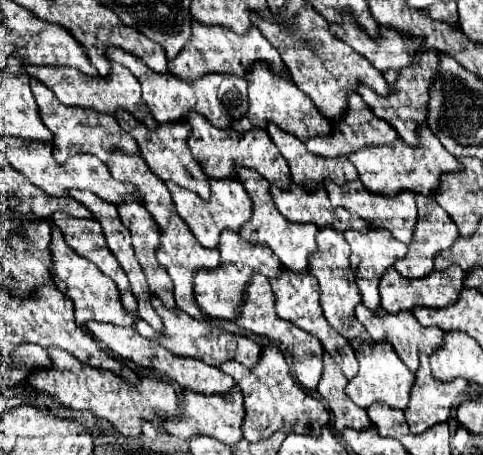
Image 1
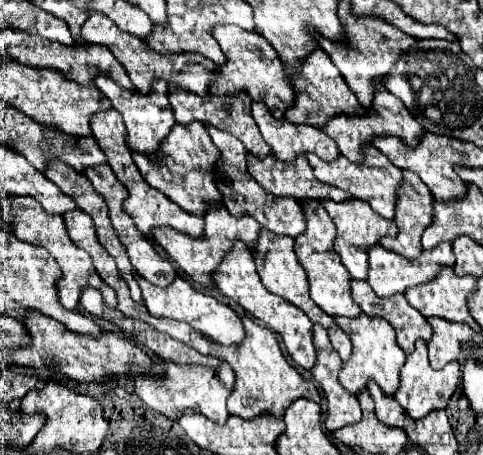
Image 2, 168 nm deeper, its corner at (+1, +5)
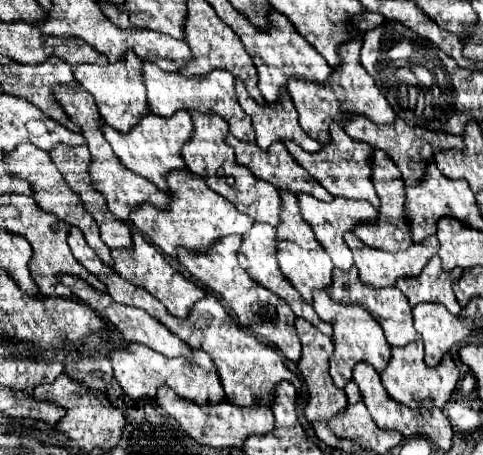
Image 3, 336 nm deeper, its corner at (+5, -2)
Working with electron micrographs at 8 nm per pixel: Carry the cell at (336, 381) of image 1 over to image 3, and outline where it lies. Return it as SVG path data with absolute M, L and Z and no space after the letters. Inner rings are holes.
M303 318L295 320L295 328L301 340L301 360L297 362L299 374L305 382L307 388L307 398L303 404L303 414L309 422L313 420L329 420L329 416L335 416L337 412L343 412L345 408L345 392L341 388L337 388L329 376L329 356L333 354L333 340L329 336L325 336L323 332L319 332L313 324L309 324Z

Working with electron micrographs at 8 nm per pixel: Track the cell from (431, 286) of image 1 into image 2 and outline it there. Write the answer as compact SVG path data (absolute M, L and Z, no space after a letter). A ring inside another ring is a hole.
M441 243L437 245L437 249L423 251L417 261L405 261L405 257L397 257L397 253L389 253L379 245L377 249L369 249L369 285L377 293L377 297L391 297L395 293L405 293L409 287L433 281L443 269L453 269L453 263L455 255L451 243Z

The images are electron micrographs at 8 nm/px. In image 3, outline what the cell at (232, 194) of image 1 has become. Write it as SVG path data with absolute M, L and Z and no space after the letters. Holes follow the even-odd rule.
M185 110L177 112L171 118L161 118L161 116L155 116L153 112L149 112L127 134L117 132L109 124L101 124L101 132L103 132L105 140L111 144L113 152L119 156L119 160L129 170L151 180L153 184L157 184L157 188L169 192L167 190L167 172L175 170L175 168L179 168L179 170L185 168L185 162L181 160L181 148L185 142L189 142L191 134L193 134L193 122Z

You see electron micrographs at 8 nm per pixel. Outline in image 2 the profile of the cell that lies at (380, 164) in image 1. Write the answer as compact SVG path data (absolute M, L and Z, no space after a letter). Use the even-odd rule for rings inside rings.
M381 89L381 93L377 93L377 101L375 101L373 109L369 109L369 117L363 117L361 121L349 121L349 117L339 117L337 121L331 121L329 125L325 125L325 133L335 139L343 157L359 163L365 157L363 147L373 145L375 137L397 137L403 145L415 147L421 143L421 139L427 131L417 123L417 119L411 115L411 111L397 97L393 97L387 89Z

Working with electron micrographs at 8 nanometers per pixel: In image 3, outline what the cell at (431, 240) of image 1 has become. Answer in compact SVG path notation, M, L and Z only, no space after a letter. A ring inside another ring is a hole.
M373 148L373 160L371 162L377 162L377 164L371 164L371 180L373 180L373 186L377 190L377 196L381 200L381 208L379 208L379 218L369 224L369 222L361 222L355 226L355 234L369 246L373 248L381 248L381 250L387 250L387 252L399 252L399 250L405 250L409 248L409 244L413 244L411 236L409 236L409 230L405 226L405 212L403 212L403 206L405 206L405 184L401 180L401 172L399 168L389 160L389 156L385 156L383 150L379 148Z

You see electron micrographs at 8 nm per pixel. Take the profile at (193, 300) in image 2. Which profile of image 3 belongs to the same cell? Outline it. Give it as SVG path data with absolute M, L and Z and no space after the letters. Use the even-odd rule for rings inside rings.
M133 234L133 246L131 248L113 248L111 256L113 256L113 270L123 276L125 280L129 280L131 284L137 284L141 288L145 288L147 292L151 292L153 296L157 296L157 300L161 300L165 304L165 308L169 308L169 312L173 312L173 316L185 316L189 312L189 308L201 300L205 296L205 288L201 288L199 284L195 284L193 280L185 278L169 260L167 256L153 244L145 242L147 238L141 234Z

